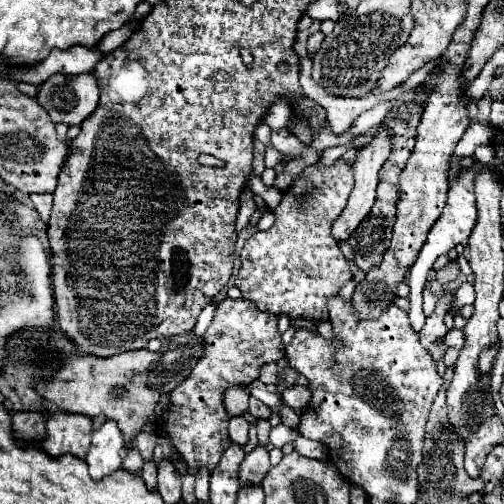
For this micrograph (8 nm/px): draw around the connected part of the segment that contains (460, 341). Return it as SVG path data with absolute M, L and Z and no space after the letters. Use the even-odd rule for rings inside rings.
M462 329L448 331L446 337L444 337L444 345L446 347L458 347L458 349L462 349L462 345L464 345L464 331Z

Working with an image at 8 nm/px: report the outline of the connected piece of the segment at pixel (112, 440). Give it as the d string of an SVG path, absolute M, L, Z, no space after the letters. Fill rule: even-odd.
M106 421L98 431L92 435L92 447L86 455L88 471L92 479L102 479L122 467L122 433L116 423Z

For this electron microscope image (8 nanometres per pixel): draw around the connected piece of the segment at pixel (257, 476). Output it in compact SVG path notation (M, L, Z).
M256 447L252 453L248 453L240 465L240 485L260 485L266 477L266 471L270 469L268 461L268 449Z

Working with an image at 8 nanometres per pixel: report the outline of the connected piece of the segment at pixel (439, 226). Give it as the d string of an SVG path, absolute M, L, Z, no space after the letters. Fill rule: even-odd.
M474 161L472 167L460 171L460 175L448 183L448 203L442 211L442 215L438 217L438 221L434 223L434 227L430 229L430 235L428 235L428 241L424 243L416 263L410 267L410 279L408 279L408 285L410 285L410 311L408 311L408 317L410 317L410 325L416 333L422 331L424 327L424 311L422 311L422 289L428 281L428 271L432 267L432 263L438 259L438 255L442 253L448 253L452 247L456 247L458 243L466 243L474 225L476 225L476 219L478 219L478 209L476 209L476 197L474 197L474 177L476 173L480 171L492 171L494 173L494 161L492 163L480 163L480 161Z

